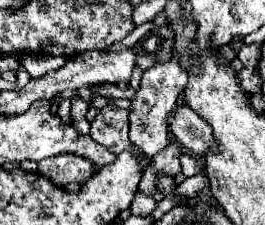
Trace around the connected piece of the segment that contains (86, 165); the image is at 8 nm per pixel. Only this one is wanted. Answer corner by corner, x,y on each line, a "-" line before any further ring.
53,156
51,160
39,162
39,174
51,178
57,186
65,186
69,182
85,182
93,176
95,166
91,160
83,160
81,156

